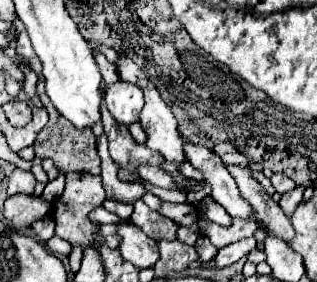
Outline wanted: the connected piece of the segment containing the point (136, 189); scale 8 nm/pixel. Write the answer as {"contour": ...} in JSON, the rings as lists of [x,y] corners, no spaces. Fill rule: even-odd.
{"contour":[[[106,137],[98,139],[98,155],[102,159],[102,185],[106,189],[108,199],[120,201],[120,203],[134,203],[146,193],[146,189],[140,183],[124,183],[118,179],[118,175],[116,175],[118,165],[108,155]]]}

